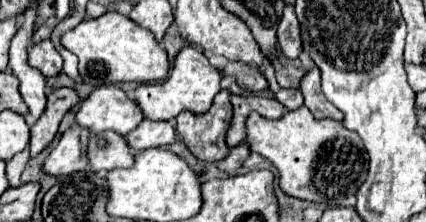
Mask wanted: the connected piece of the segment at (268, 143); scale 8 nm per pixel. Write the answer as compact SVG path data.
M306 106L286 112L280 120L268 120L252 112L246 120L246 144L250 152L274 164L280 190L292 198L342 206L368 176L368 152L360 136L332 118L316 120Z

